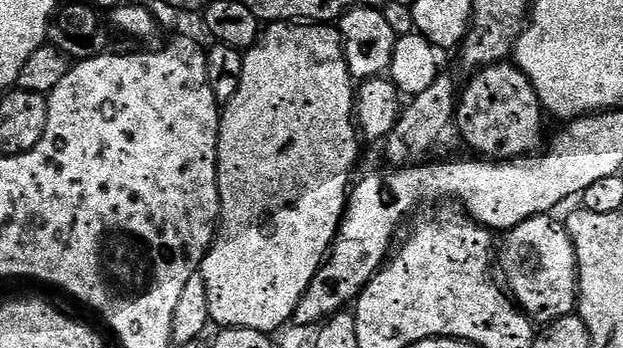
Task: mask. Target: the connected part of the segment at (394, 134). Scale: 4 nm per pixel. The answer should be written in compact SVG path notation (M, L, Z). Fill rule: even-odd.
M439 75L423 93L413 96L403 106L396 125L389 131L383 142L384 153L388 156L387 164L392 167L403 167L423 162L424 157L440 141L440 136L453 124L458 104L458 85L446 75Z

